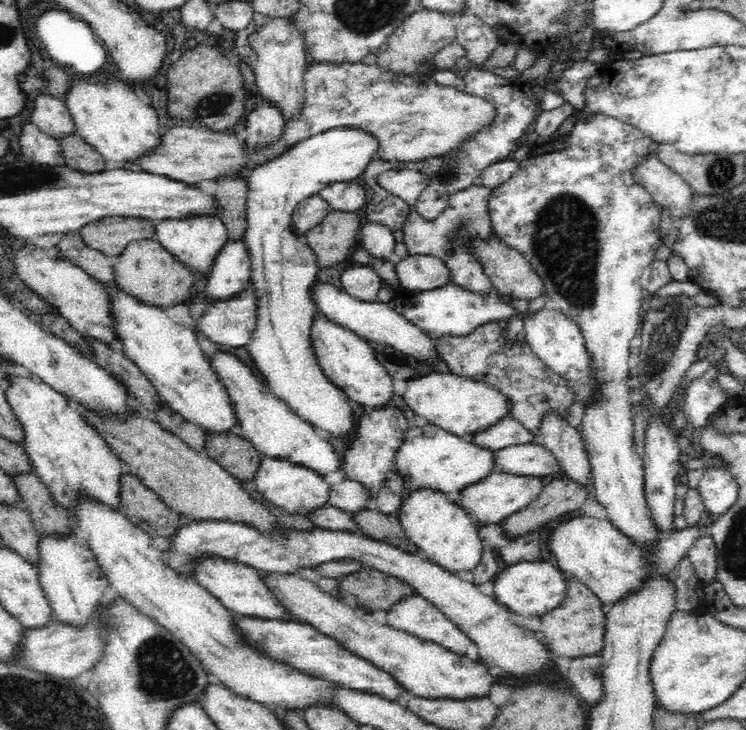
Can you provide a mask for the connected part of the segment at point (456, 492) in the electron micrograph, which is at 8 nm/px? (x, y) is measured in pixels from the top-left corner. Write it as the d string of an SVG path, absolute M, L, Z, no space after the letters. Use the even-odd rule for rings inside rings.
M428 423L406 431L404 442L395 456L395 469L404 479L406 492L418 487L432 487L445 492L448 500L456 502L464 488L495 472L494 456L494 449L478 446L469 438L456 436Z

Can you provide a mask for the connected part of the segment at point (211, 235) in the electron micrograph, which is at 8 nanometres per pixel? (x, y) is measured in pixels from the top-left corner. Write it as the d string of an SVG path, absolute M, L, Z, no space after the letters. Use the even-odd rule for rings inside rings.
M204 216L155 223L155 240L182 263L196 280L202 280L210 276L218 254L221 254L222 248L229 239L220 217Z

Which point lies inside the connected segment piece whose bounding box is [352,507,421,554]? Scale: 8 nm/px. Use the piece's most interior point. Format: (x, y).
(384, 527)

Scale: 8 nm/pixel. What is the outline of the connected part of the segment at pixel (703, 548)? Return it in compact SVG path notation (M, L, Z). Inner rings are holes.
M708 530L694 541L687 552L687 557L701 582L710 583L717 580L718 551L716 551L716 543Z

